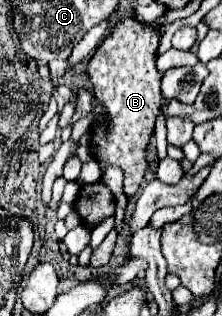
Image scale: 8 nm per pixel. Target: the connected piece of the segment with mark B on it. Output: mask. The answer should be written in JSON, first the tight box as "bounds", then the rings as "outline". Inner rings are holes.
{"bounds":[86,18,166,198],"outline":[[[120,18],[118,24],[114,26],[112,34],[98,46],[98,50],[94,52],[94,56],[90,58],[88,66],[86,66],[86,74],[90,78],[92,84],[92,94],[96,98],[96,102],[100,106],[104,106],[104,114],[100,116],[100,120],[90,128],[90,150],[94,160],[100,164],[100,170],[104,170],[104,166],[112,164],[124,170],[126,178],[124,178],[124,194],[128,198],[132,198],[146,174],[148,162],[146,158],[146,148],[150,142],[150,136],[154,134],[154,122],[156,116],[162,112],[162,108],[166,106],[166,100],[160,92],[160,72],[156,68],[156,50],[162,38],[162,30],[160,30],[160,18],[156,18],[152,24],[146,24],[144,20],[134,18]]]}

